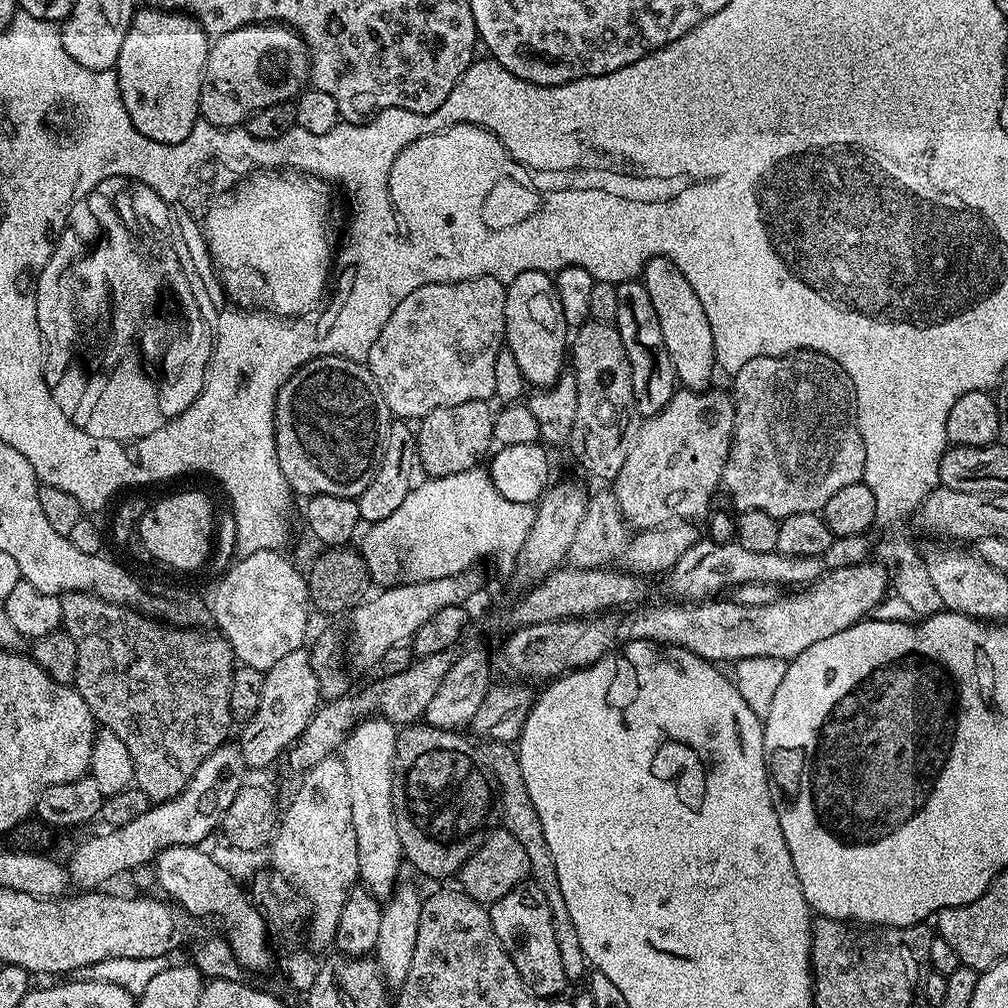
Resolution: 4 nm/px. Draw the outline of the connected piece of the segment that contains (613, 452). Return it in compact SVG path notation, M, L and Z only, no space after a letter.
M589 319L588 323L575 329L570 340L570 370L578 386L578 411L574 414L574 430L570 430L567 447L572 448L573 458L590 475L608 482L615 481L618 470L622 470L622 466L626 463L626 454L630 454L630 446L642 420L634 402L630 358L626 354L626 346L618 334L615 323Z

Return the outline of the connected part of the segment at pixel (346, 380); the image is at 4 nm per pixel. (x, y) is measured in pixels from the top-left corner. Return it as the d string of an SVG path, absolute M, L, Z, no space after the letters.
M345 356L318 357L316 360L306 362L296 370L296 373L280 388L280 393L276 395L276 453L278 454L278 466L286 478L288 487L300 498L317 496L318 494L334 494L338 498L360 497L362 490L366 490L366 486L370 486L372 475L376 473L376 467L380 465L389 423L390 413L382 398L382 390L378 390L378 382L374 382L374 374L370 374L367 363L359 360L347 360Z

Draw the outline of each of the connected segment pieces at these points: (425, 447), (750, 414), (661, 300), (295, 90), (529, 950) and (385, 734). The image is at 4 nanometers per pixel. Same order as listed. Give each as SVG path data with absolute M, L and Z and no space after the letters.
M471 400L462 402L458 406L442 406L430 414L426 414L423 420L419 421L416 432L416 454L419 467L424 467L429 477L449 476L465 472L477 467L484 455L489 455L488 447L493 447L492 439L492 418L494 415L493 405L486 400Z
M797 350L787 356L750 358L731 380L736 413L722 488L728 491L736 510L765 511L777 521L790 514L820 512L842 486L865 479L868 459L860 427L856 425L854 393L838 362L820 352Z
M661 256L646 262L642 282L650 293L650 302L654 302L658 326L662 326L662 342L666 342L666 350L670 350L670 362L674 362L677 381L692 392L705 391L713 383L712 372L715 373L717 367L714 334L706 310L702 310L702 302L698 302L698 294L694 294L690 282L682 278L674 262Z
M279 22L247 24L211 41L200 87L200 115L215 128L235 128L266 106L295 101L309 80L308 46L299 32Z
M525 882L510 890L510 894L498 898L490 911L494 934L498 934L498 942L502 942L506 954L510 954L514 966L518 966L518 974L522 974L532 995L537 998L559 997L563 993L560 991L569 987L570 981L566 978L566 970L562 970L562 958L558 954L546 894L542 894L536 884Z
M365 718L346 737L342 749L346 783L350 786L350 814L354 818L354 836L358 842L358 880L381 902L387 901L401 879L400 864L404 860L392 797L397 735L397 725L389 720Z

